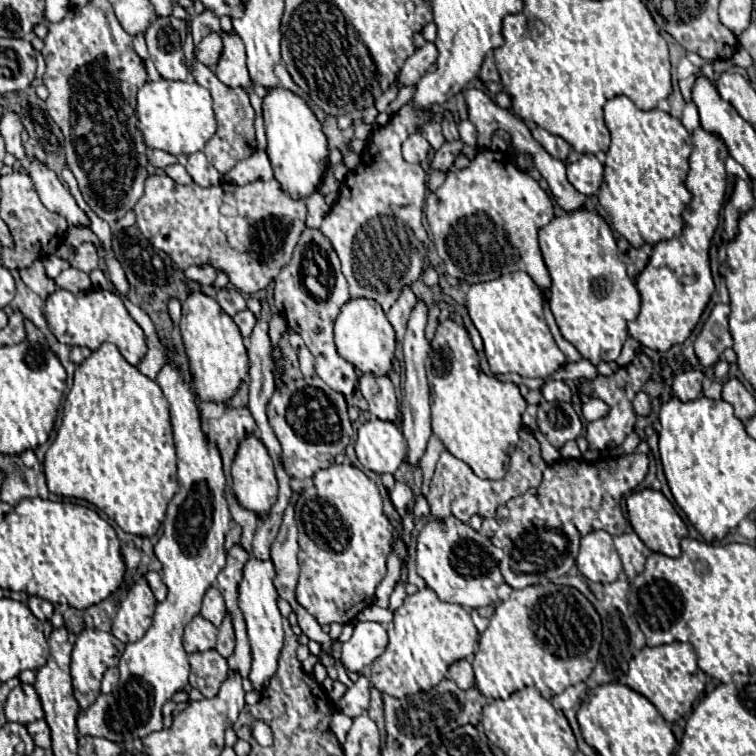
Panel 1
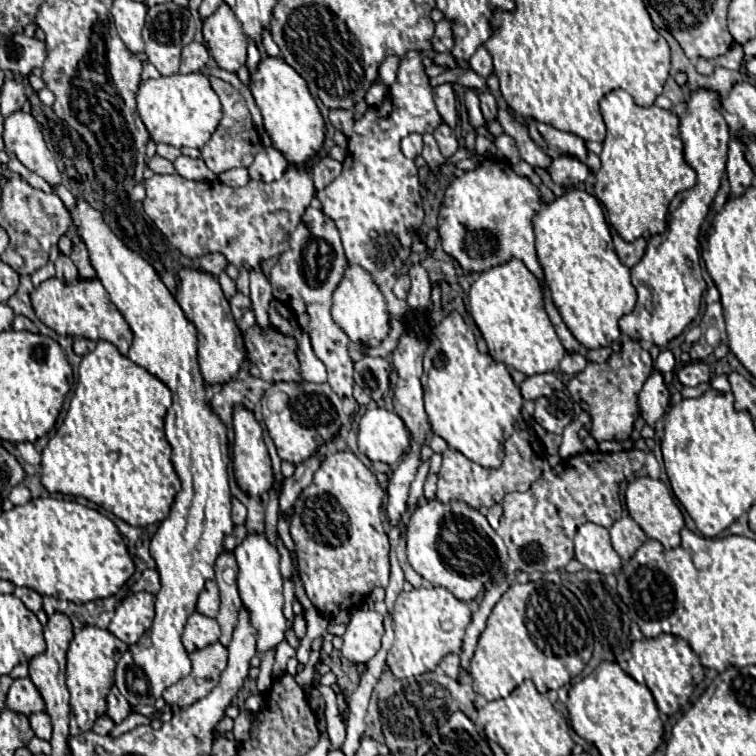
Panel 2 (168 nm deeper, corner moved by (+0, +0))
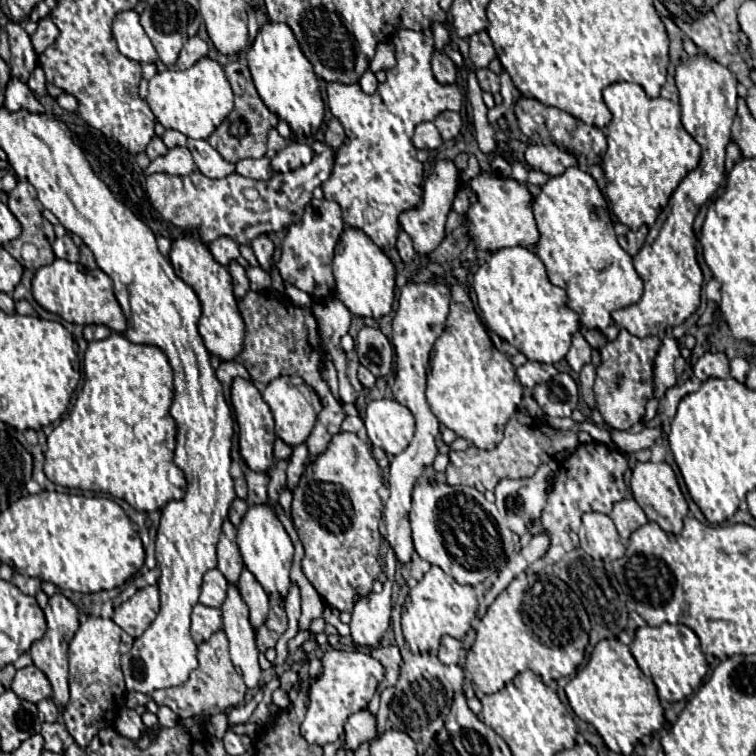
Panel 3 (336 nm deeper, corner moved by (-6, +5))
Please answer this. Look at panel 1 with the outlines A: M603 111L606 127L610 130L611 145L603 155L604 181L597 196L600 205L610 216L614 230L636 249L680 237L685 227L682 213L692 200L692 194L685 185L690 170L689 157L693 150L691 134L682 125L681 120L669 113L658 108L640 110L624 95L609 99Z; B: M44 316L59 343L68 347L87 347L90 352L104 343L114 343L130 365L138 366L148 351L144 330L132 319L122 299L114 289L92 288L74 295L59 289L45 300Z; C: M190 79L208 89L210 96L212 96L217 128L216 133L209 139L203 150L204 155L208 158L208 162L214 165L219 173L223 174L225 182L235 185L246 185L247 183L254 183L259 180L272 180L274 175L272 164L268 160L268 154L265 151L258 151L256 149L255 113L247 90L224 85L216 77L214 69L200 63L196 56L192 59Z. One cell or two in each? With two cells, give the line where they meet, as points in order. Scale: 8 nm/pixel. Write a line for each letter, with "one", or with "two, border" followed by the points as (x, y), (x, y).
A: one
B: one
C: two, border (256, 151), (249, 156), (241, 158), (223, 174)

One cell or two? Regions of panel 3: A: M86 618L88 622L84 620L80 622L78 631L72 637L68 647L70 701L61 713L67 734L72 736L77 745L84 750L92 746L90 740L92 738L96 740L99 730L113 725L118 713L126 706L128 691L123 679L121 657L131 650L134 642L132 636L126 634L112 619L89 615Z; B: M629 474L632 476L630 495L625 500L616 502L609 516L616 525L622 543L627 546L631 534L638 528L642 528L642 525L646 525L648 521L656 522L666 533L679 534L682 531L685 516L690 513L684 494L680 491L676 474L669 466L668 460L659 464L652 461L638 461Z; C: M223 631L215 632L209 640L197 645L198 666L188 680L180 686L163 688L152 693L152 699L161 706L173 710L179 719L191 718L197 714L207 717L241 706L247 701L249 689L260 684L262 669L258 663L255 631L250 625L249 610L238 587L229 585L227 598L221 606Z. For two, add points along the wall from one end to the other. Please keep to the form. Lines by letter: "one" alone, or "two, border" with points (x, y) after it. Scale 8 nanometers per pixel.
A: one
B: two, border (629, 495), (639, 505), (649, 520)
C: two, border (223, 631), (228, 641), (228, 652), (234, 671), (248, 689)

